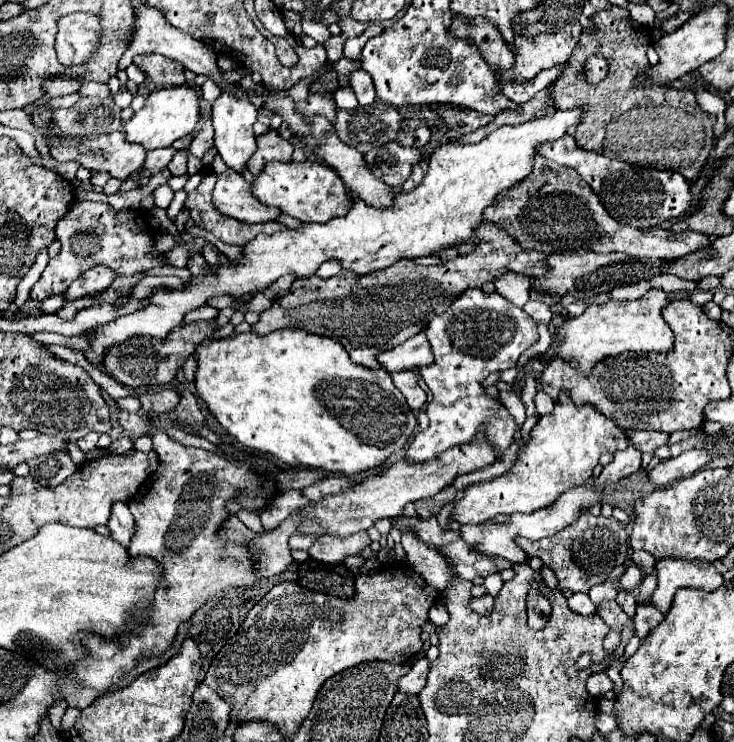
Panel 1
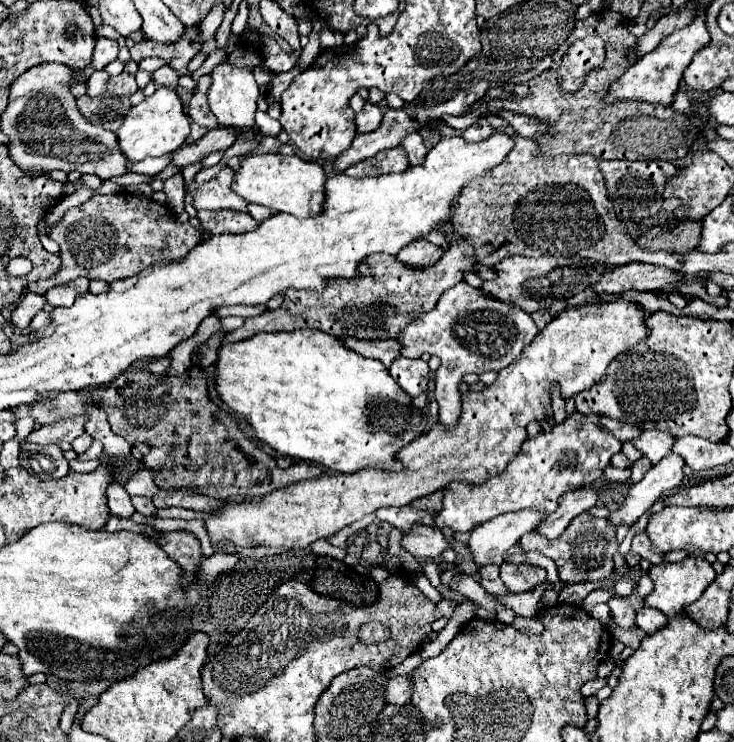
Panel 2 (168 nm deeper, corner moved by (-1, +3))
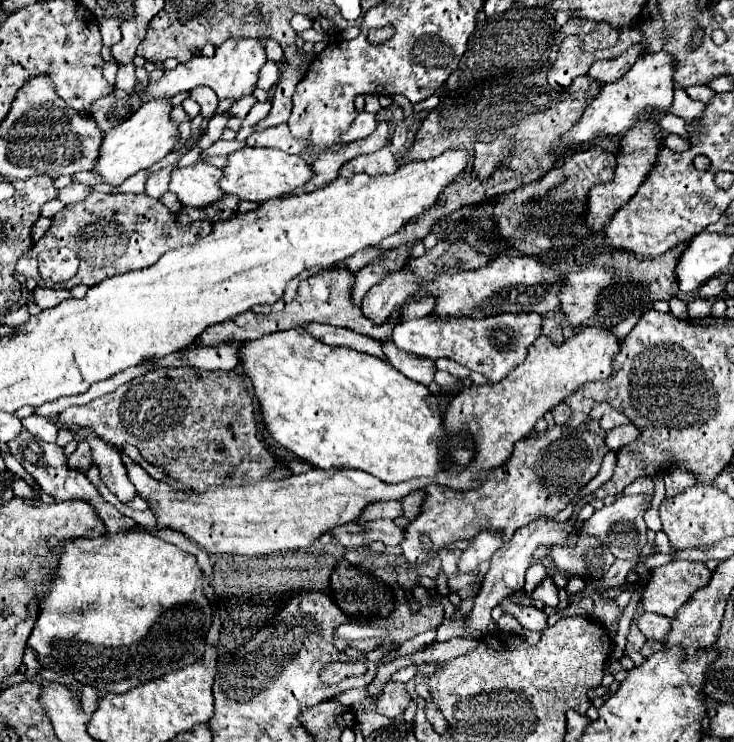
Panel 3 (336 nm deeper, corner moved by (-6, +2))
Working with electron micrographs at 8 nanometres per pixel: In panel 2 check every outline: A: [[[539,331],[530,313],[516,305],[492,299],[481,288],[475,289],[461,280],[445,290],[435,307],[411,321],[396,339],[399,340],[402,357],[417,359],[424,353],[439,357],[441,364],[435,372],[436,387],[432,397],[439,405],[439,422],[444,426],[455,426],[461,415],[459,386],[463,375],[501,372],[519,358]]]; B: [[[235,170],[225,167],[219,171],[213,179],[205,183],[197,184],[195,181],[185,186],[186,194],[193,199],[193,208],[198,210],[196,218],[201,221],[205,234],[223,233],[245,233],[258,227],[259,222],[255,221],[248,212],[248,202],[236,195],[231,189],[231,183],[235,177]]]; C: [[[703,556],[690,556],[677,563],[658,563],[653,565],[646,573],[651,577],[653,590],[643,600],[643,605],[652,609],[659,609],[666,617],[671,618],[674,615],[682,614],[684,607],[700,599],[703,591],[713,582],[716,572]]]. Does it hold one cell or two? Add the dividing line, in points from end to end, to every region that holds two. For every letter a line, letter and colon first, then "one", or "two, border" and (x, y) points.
A: one
B: two, border (198, 210), (230, 208), (247, 212)
C: one

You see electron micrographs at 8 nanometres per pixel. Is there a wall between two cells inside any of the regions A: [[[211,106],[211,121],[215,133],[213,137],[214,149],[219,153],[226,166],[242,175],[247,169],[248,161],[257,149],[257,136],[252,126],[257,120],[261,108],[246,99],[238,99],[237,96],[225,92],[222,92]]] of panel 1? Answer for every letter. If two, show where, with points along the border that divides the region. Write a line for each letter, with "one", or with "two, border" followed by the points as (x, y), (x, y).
A: one

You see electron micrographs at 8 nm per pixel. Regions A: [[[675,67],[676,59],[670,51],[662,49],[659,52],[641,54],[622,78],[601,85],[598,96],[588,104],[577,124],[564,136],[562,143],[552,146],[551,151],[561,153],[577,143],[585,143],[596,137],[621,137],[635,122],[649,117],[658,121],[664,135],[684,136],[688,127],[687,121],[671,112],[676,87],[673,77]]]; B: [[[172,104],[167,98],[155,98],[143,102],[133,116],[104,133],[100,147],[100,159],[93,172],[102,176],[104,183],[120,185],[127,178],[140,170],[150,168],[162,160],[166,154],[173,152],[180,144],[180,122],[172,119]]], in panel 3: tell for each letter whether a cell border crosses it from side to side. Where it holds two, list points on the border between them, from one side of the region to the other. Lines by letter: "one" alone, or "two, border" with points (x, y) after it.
A: one
B: one

